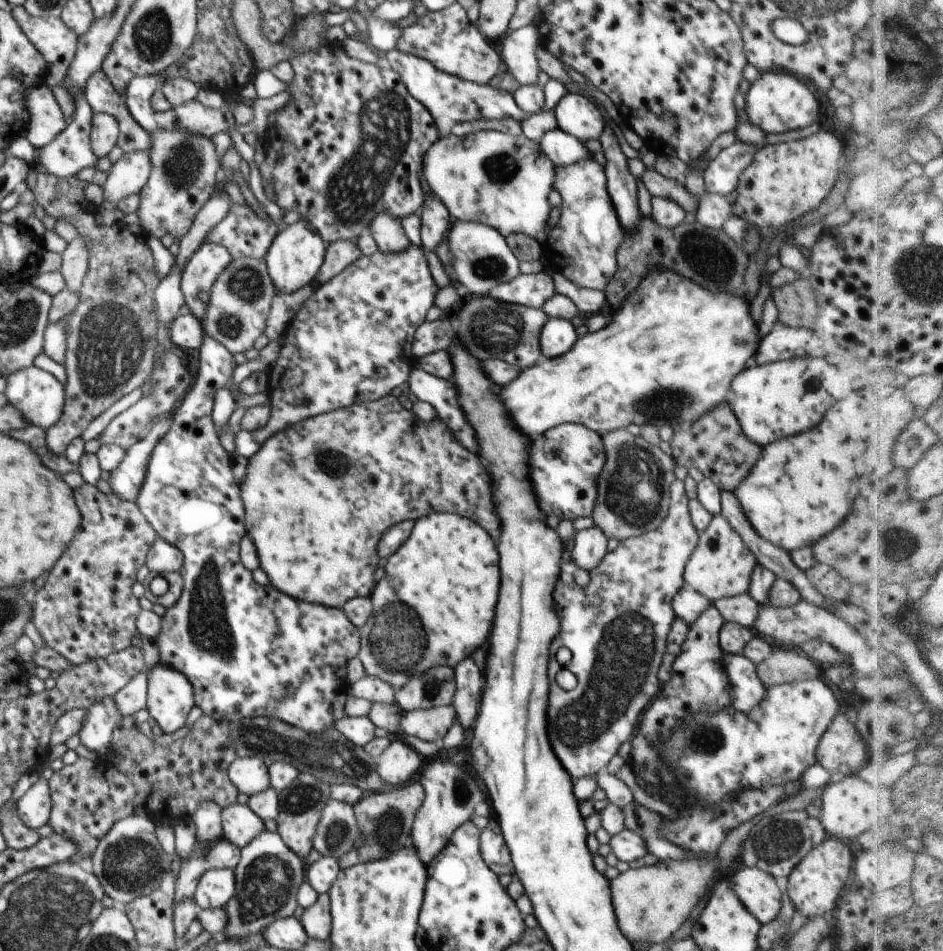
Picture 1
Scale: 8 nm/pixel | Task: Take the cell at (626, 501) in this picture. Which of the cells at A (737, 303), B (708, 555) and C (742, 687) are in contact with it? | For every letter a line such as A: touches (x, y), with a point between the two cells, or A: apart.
A: touches (613, 430)
B: apart
C: apart

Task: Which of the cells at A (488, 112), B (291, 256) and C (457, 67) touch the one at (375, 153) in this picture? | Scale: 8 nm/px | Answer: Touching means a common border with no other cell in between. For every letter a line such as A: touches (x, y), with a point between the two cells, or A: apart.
A: touches (413, 96)
B: touches (316, 231)
C: apart

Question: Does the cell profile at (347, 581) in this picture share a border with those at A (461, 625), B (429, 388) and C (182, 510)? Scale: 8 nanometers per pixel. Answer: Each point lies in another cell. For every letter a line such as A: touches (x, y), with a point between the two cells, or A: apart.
A: touches (456, 514)
B: touches (454, 435)
C: touches (302, 600)

